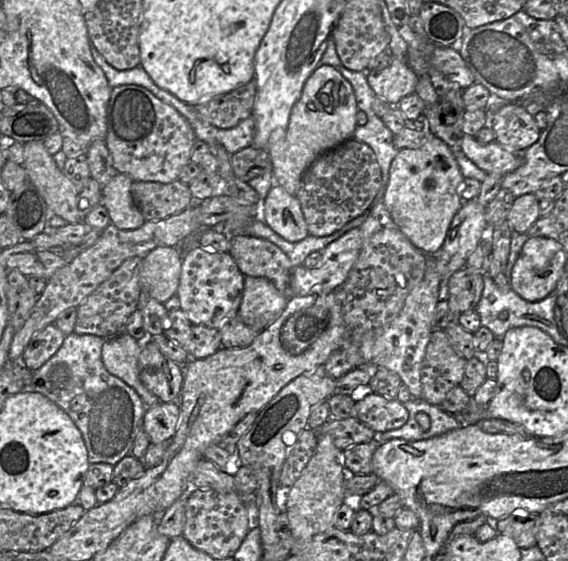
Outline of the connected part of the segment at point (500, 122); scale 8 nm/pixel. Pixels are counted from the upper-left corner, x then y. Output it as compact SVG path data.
M506 103L490 115L489 125L495 132L495 141L509 150L524 151L540 137L534 116L519 103Z

